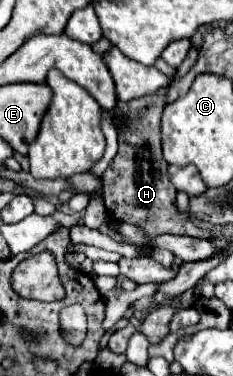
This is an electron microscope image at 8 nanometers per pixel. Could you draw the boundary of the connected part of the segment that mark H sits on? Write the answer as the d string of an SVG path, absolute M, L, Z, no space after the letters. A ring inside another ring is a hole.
M200 26L196 34L192 36L190 52L186 60L180 64L180 68L176 68L176 74L170 78L170 84L166 84L164 88L160 88L160 92L152 96L140 96L140 100L130 100L130 102L118 100L116 108L112 110L112 116L116 116L116 112L140 112L140 108L144 108L144 116L140 116L140 120L136 120L132 128L124 128L124 132L118 134L118 154L114 156L106 172L102 174L104 176L104 204L112 220L142 226L150 238L158 234L182 234L182 236L198 236L198 238L212 236L210 230L196 228L188 220L188 214L180 214L176 210L176 188L168 180L168 162L164 160L162 148L160 148L160 116L164 108L164 98L168 90L172 88L172 84L178 78L186 76L188 66L190 68L194 66L204 32L206 32L206 26Z

